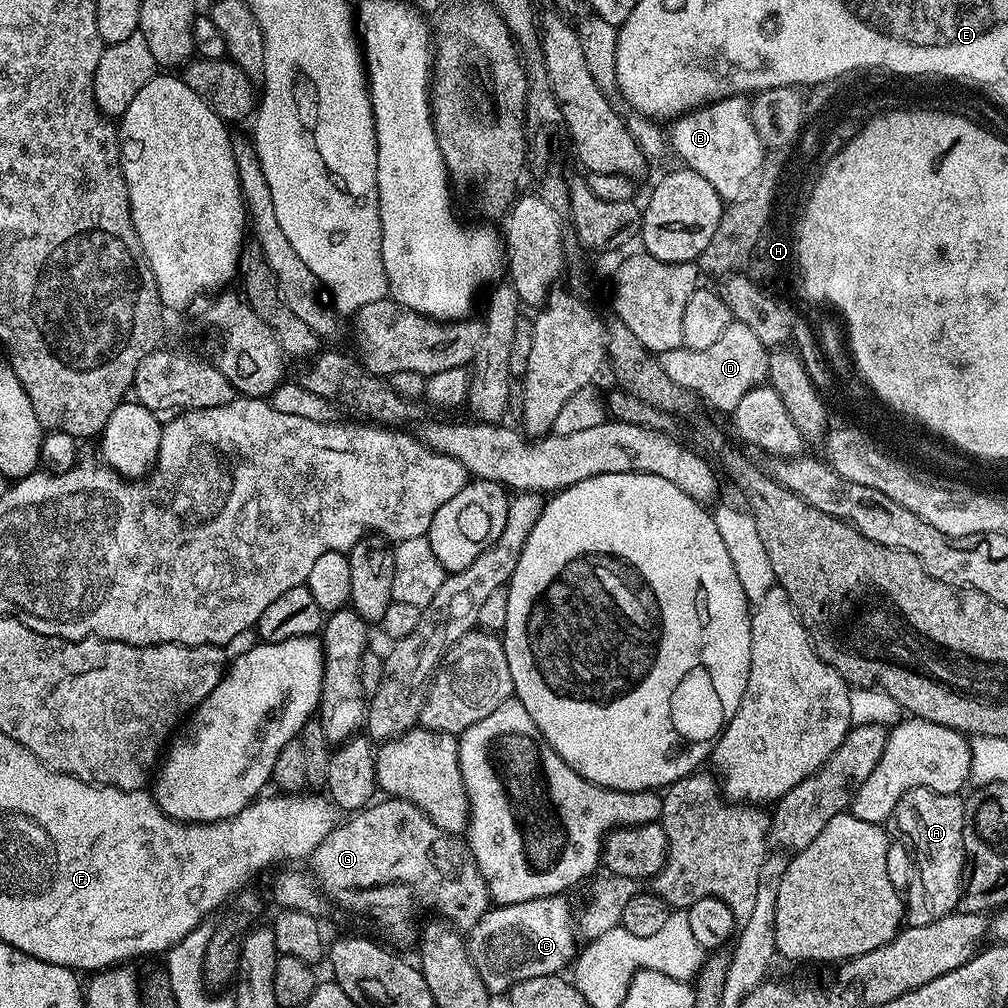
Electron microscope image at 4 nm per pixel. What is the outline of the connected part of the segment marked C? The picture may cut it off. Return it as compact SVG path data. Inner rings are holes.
M564 894L543 896L530 902L489 907L488 913L467 933L472 961L489 993L507 994L526 978L554 976L573 963L578 952L578 929L568 898Z

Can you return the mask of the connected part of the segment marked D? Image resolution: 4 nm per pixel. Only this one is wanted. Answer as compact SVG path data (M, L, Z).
M734 322L714 342L714 346L706 346L706 350L690 350L683 346L674 350L659 353L658 359L673 382L678 382L693 397L705 400L712 408L724 414L730 414L742 402L743 395L754 390L768 378L769 349L758 342L758 334L750 330L750 326Z

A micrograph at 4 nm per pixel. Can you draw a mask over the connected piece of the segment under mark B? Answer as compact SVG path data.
M729 98L695 107L676 116L671 121L672 132L670 128L671 151L673 148L687 167L702 174L702 178L718 190L720 199L728 204L750 198L750 176L756 168L761 168L760 150L764 147L758 138L758 130L754 130L749 105L740 102L739 99Z

